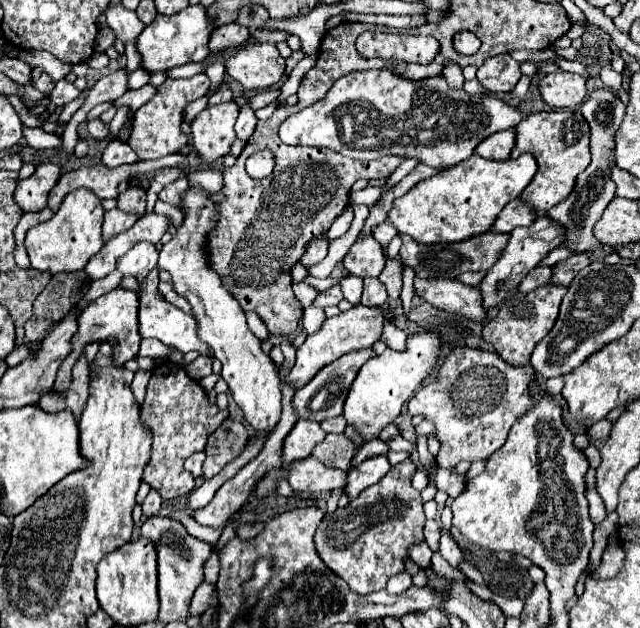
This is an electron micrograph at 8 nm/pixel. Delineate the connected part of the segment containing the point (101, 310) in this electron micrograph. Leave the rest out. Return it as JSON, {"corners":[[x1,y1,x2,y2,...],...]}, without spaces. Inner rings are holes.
{"corners":[[117,287,113,291,109,291,107,295,95,299,93,303,89,303,83,313,79,315,79,329,75,333,75,341,73,341,73,353,71,357,67,357,67,361,63,361,59,373,57,373,57,379,55,379,55,389,65,389,71,381,71,369,73,369,73,363,75,359,79,357,79,353,83,353,83,347,87,343,93,343,93,341,107,341,107,337,117,337,119,339,119,345,113,347,113,357,115,357,115,365,121,365,133,357,137,357,137,351,139,351,139,343,141,343,141,337,139,337,139,321,137,321,137,309,139,309,139,293,135,291,129,291,129,289,123,289,123,287]]}

